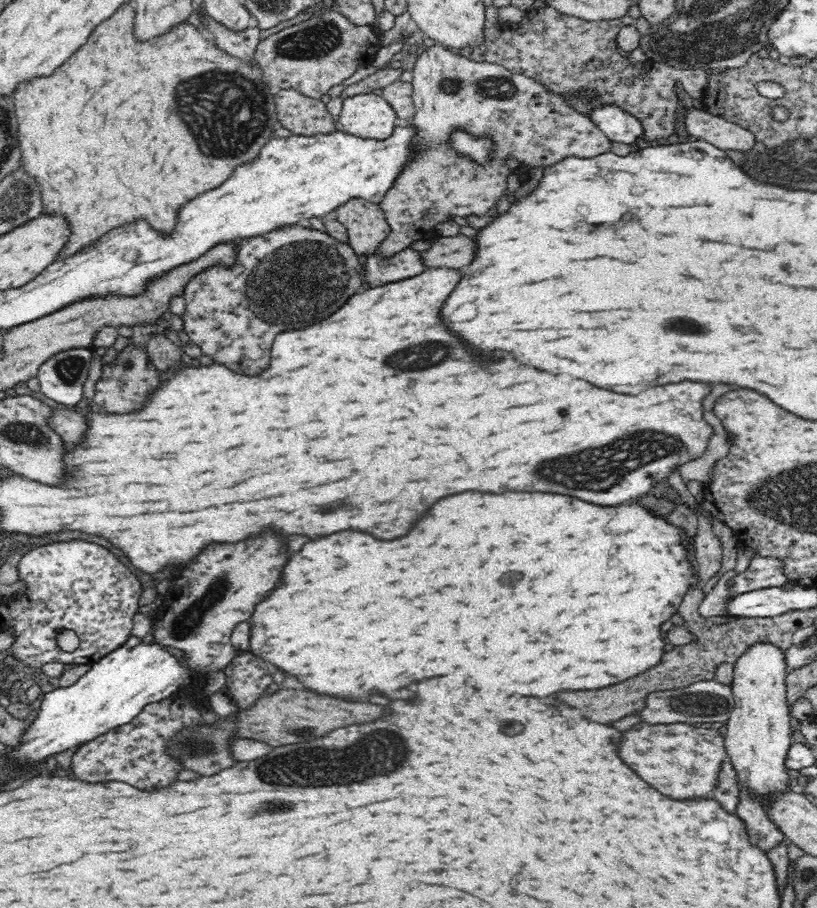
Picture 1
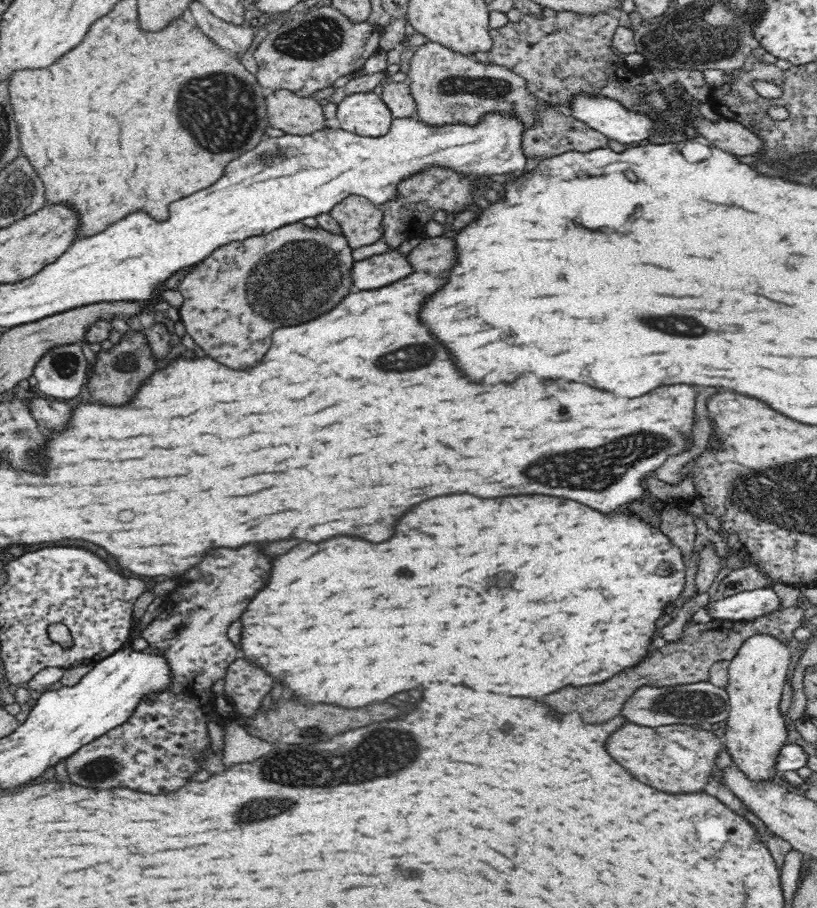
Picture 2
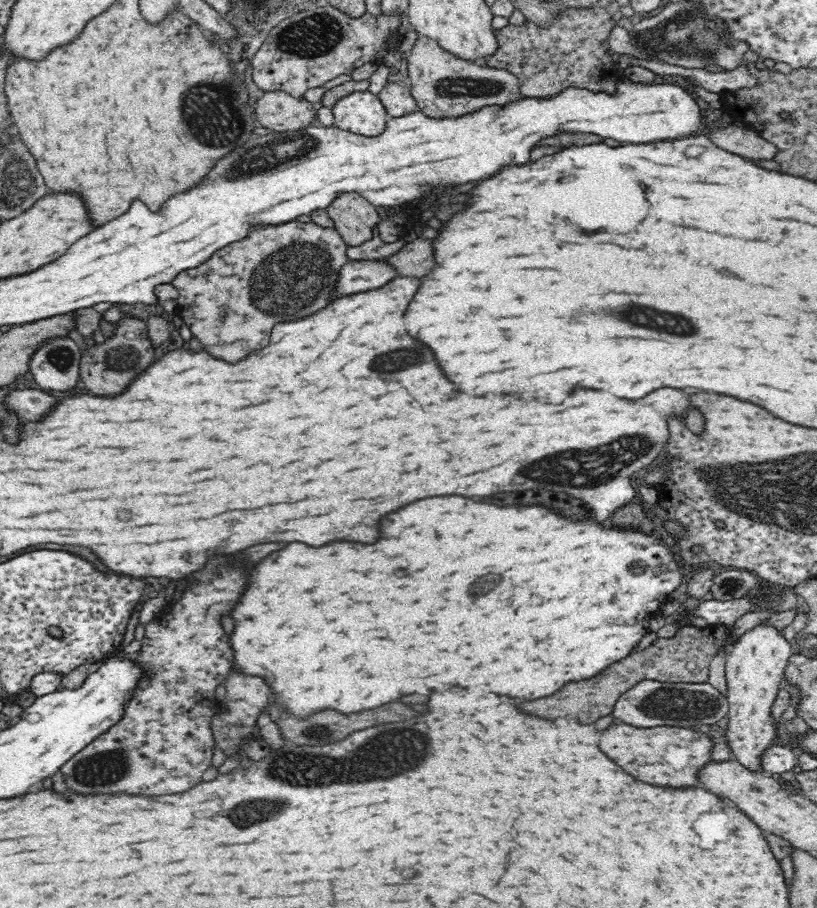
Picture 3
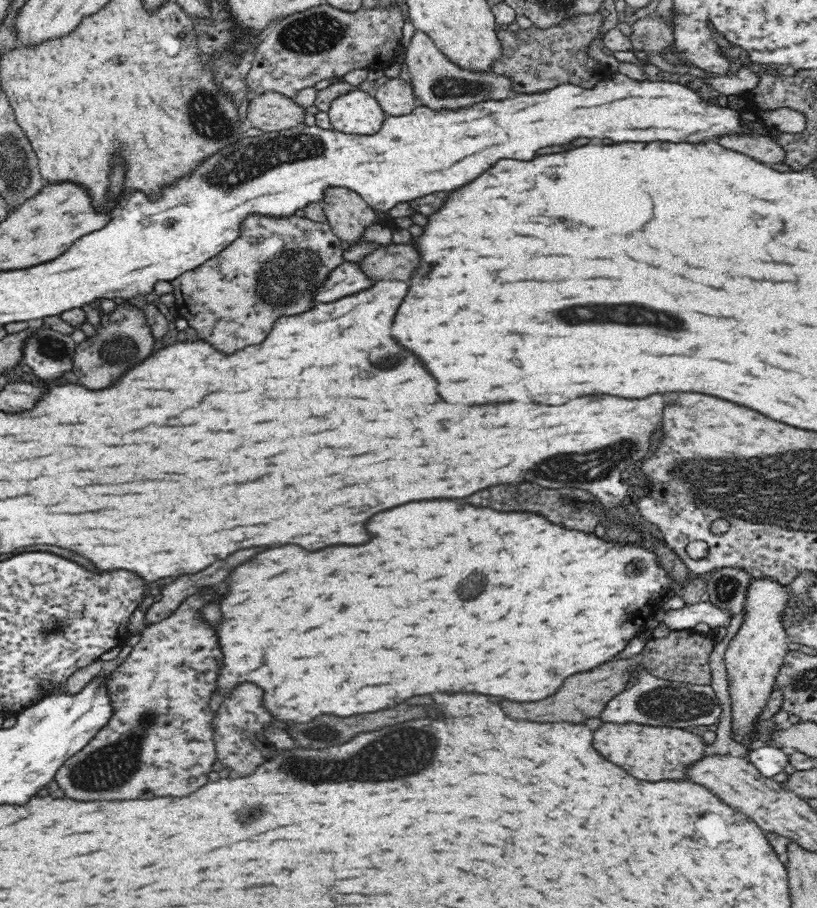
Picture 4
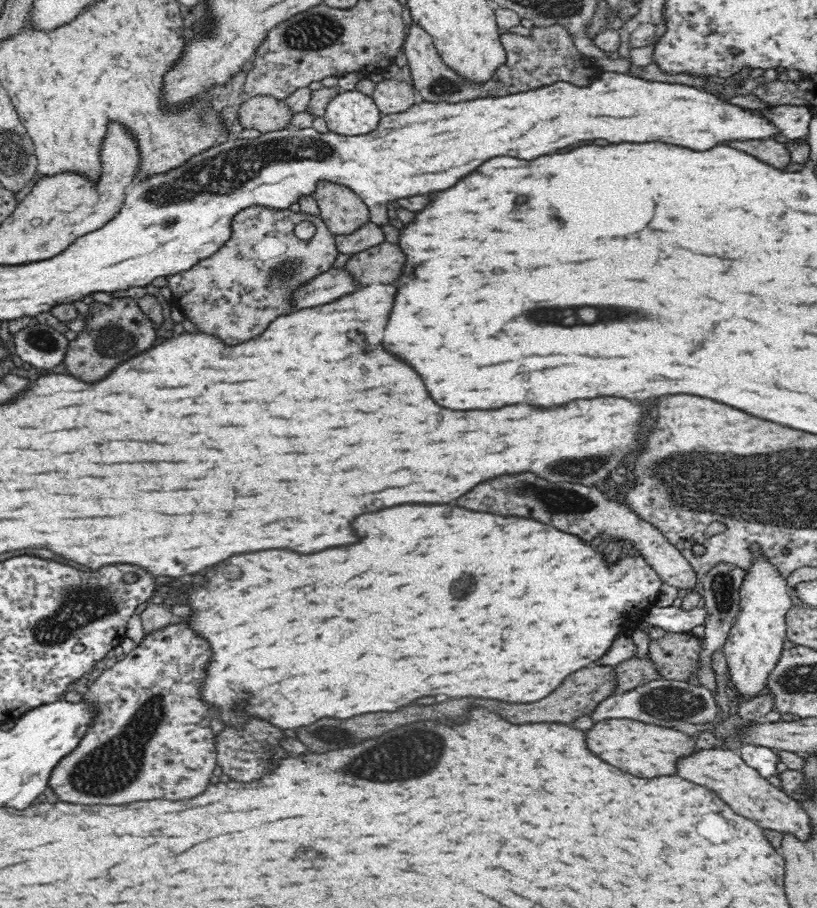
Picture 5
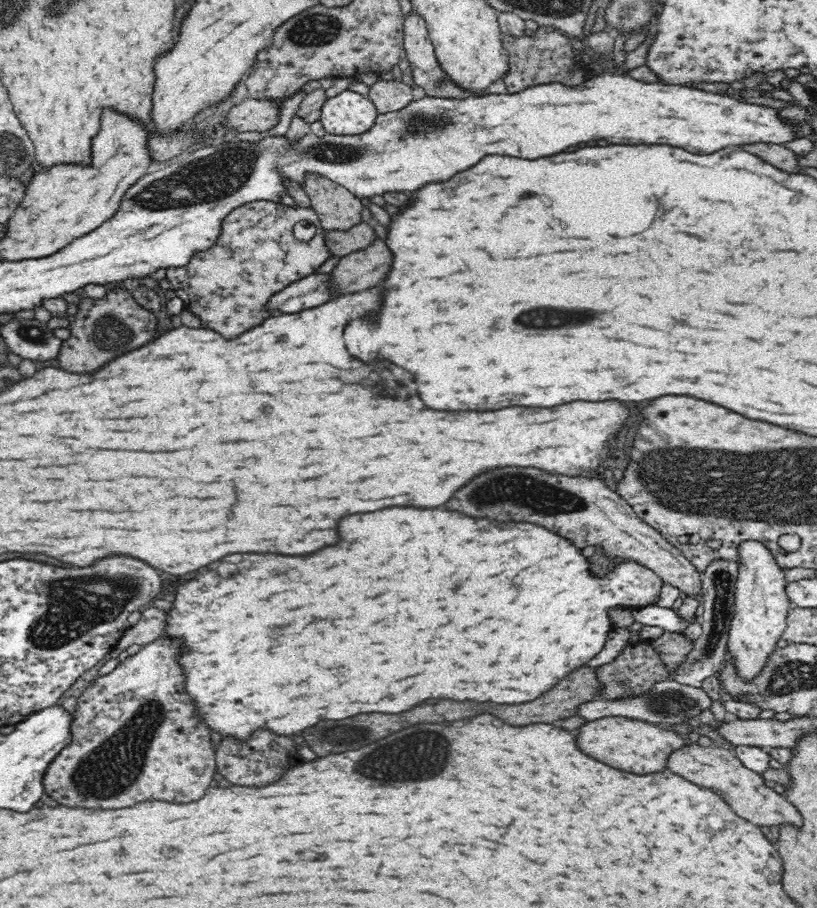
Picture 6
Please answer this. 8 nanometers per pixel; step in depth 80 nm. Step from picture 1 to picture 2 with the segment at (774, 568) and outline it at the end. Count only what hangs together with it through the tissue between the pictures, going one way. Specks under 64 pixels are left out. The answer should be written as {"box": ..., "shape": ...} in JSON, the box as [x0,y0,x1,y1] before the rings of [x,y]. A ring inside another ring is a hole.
{"box":[717,566,774,598],"shape":[[[739,566],[720,580],[717,594],[719,598],[726,598],[744,591],[758,590],[774,583],[758,569],[758,566]]]}

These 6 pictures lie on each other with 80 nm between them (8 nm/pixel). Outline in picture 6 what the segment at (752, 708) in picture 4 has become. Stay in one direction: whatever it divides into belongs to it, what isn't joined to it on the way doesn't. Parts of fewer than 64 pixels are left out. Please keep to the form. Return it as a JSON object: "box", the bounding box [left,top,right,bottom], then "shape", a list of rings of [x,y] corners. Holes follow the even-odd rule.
{"box":[727,540,792,680],"shape":[[[757,540],[742,541],[738,547],[736,562],[738,576],[727,650],[738,669],[738,675],[744,680],[752,680],[766,665],[768,656],[776,650],[776,643],[785,632],[787,615],[792,604],[786,597],[787,580],[784,578],[784,570],[764,543]]]}

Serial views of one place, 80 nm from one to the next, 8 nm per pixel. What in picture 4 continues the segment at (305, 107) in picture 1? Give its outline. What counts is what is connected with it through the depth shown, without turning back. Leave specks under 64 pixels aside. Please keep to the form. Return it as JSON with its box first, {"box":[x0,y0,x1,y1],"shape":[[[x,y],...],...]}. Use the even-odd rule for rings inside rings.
{"box":[246,93,304,133],"shape":[[[260,93],[250,98],[246,120],[264,133],[287,130],[303,123],[304,108],[280,93]]]}

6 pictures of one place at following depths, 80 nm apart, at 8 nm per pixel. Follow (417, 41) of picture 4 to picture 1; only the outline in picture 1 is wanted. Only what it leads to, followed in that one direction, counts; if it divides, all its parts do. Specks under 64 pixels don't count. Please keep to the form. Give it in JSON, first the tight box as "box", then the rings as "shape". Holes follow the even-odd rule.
{"box":[375,45,611,258],"shape":[[[432,45],[417,56],[412,74],[411,97],[415,104],[415,113],[409,122],[418,130],[418,135],[415,136],[415,148],[418,148],[418,153],[415,154],[416,158],[412,160],[412,164],[408,164],[404,172],[396,178],[392,188],[379,204],[385,212],[390,232],[377,247],[375,254],[378,256],[388,258],[396,255],[396,252],[408,249],[416,240],[432,241],[436,224],[444,224],[444,220],[452,220],[452,216],[486,214],[490,208],[494,208],[496,202],[506,194],[506,176],[511,173],[504,165],[508,156],[513,156],[521,162],[515,173],[526,176],[528,169],[534,166],[550,166],[566,156],[592,158],[610,151],[611,140],[583,112],[570,107],[560,95],[548,93],[546,87],[532,77],[513,73],[500,64],[470,60],[444,45]],[[455,130],[466,130],[466,133],[474,136],[491,135],[495,140],[496,152],[485,165],[470,163],[464,157],[458,157],[456,152],[449,150],[446,143],[448,136]]]}

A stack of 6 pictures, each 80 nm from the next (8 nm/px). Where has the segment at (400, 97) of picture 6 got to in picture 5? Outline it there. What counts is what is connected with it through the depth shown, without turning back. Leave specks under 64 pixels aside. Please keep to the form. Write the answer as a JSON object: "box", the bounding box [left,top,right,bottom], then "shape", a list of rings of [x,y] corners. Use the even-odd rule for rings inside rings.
{"box":[371,77,414,115],"shape":[[[396,77],[376,83],[371,97],[382,115],[394,114],[414,106],[414,91],[413,85]]]}

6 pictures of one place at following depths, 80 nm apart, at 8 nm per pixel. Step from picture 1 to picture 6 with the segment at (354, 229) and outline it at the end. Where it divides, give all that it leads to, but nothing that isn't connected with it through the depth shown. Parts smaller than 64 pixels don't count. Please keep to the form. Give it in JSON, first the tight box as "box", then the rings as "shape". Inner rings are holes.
{"box":[300,172,362,230],"shape":[[[308,172],[304,174],[304,182],[300,182],[300,186],[310,199],[310,207],[320,219],[321,227],[325,230],[348,230],[352,226],[360,223],[360,212],[362,212],[362,204],[355,194],[352,194],[346,188],[335,184],[325,176]]]}

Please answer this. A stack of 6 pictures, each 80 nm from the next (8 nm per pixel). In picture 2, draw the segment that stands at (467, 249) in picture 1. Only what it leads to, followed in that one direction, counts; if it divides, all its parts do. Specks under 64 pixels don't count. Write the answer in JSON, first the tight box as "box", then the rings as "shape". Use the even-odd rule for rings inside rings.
{"box":[404,238,456,274],"shape":[[[422,238],[422,242],[419,242],[404,257],[414,270],[438,274],[452,266],[454,256],[456,256],[454,244],[450,238],[428,238],[428,240]]]}

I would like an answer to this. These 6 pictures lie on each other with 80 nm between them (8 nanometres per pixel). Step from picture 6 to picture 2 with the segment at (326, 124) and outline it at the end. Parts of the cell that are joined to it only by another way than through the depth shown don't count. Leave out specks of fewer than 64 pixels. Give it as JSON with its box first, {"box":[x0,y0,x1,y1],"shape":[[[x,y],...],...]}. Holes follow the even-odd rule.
{"box":[337,92,392,138],"shape":[[[373,92],[350,94],[337,104],[338,127],[360,136],[376,138],[389,132],[392,113]]]}

